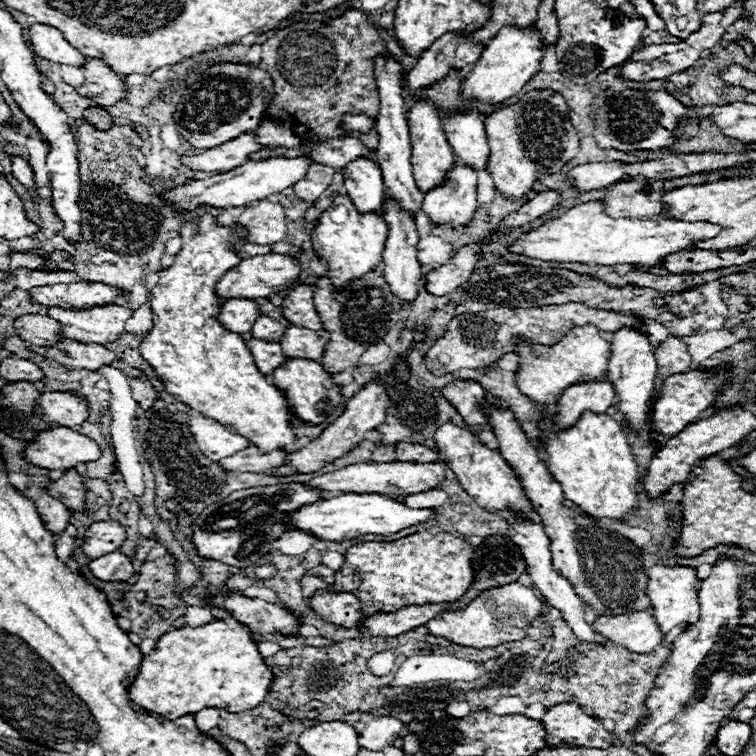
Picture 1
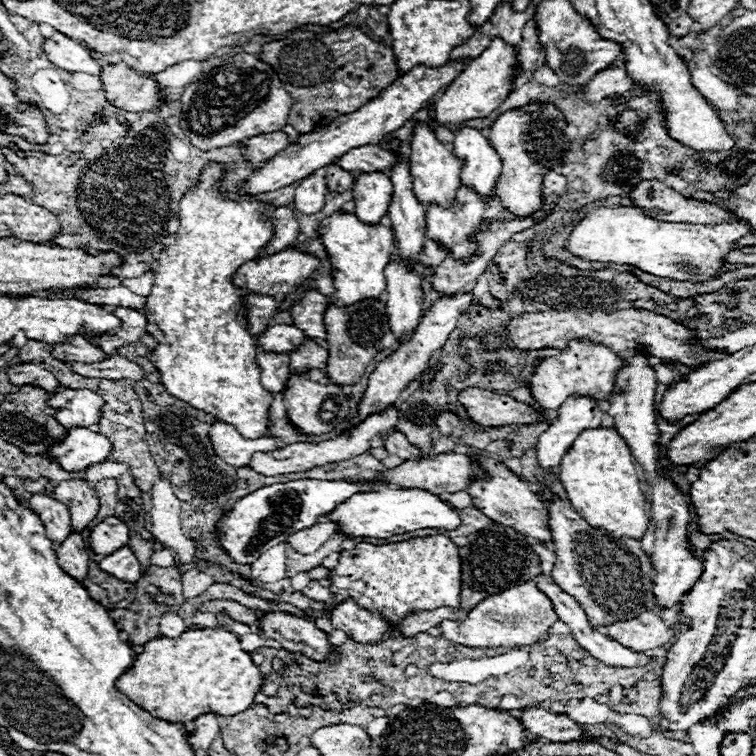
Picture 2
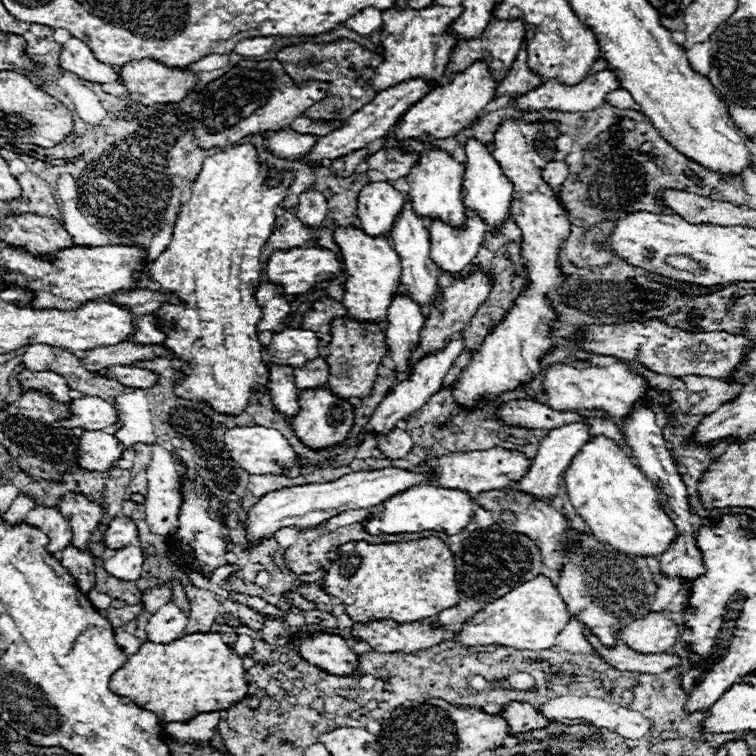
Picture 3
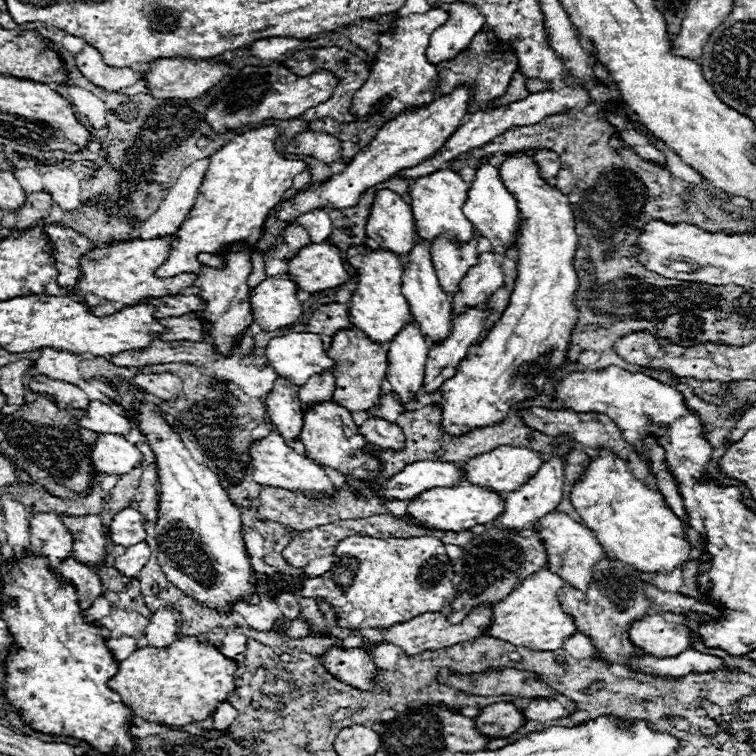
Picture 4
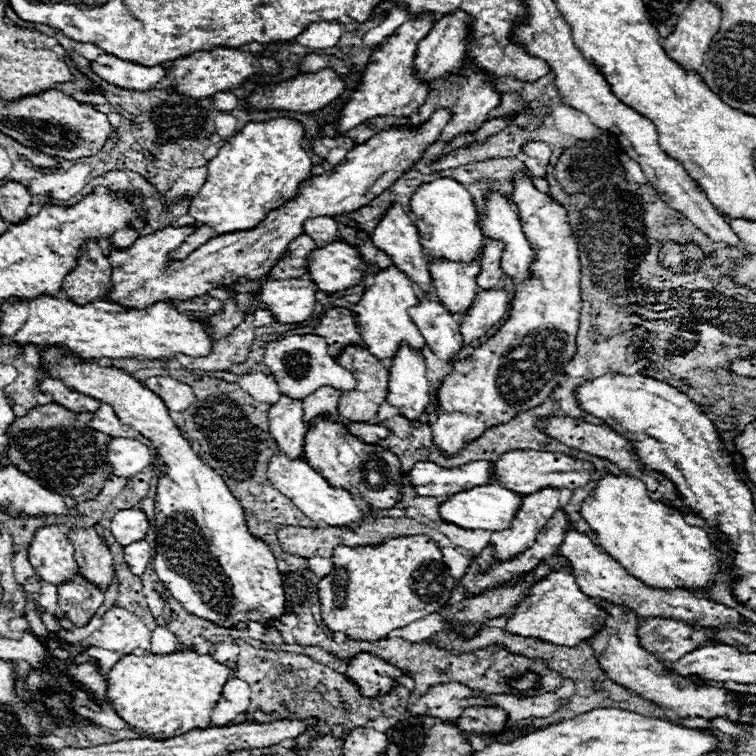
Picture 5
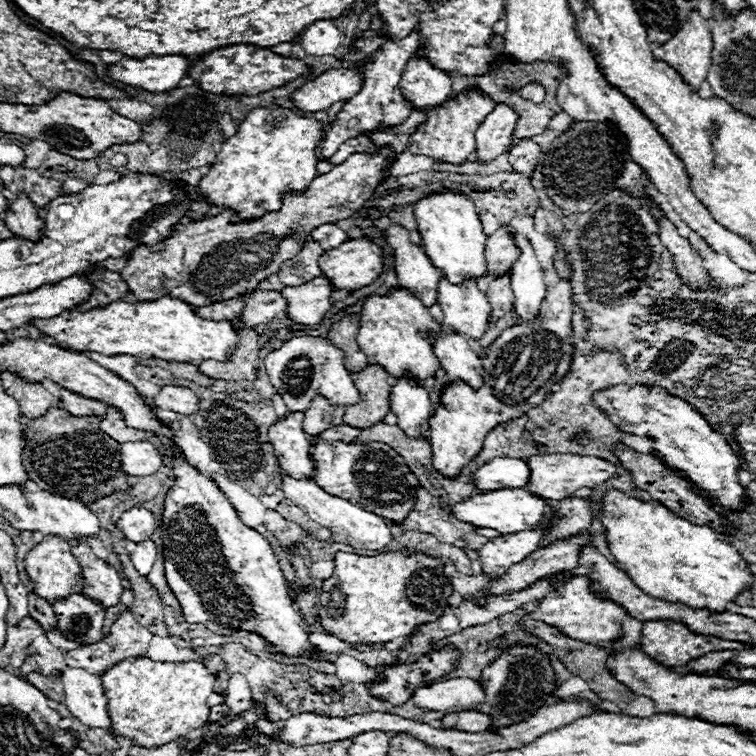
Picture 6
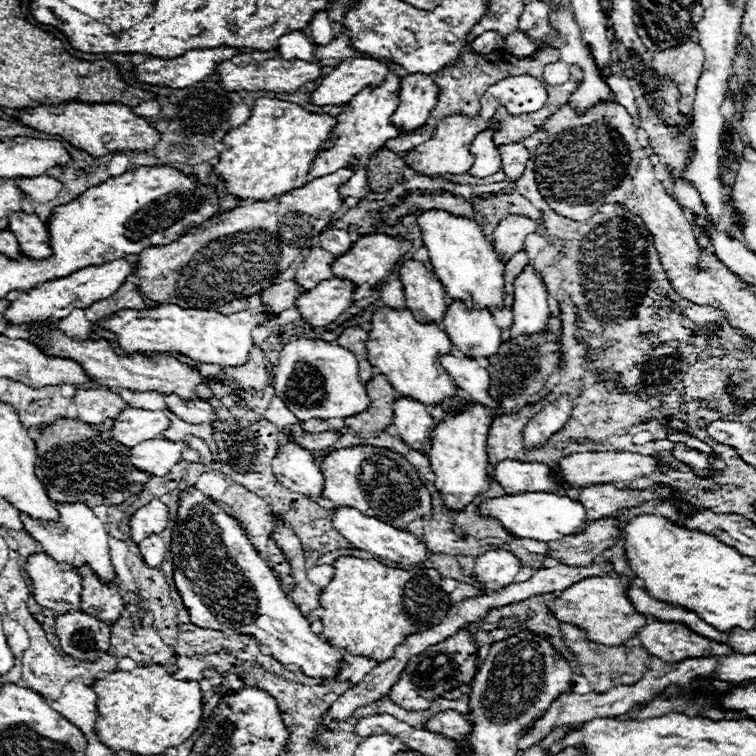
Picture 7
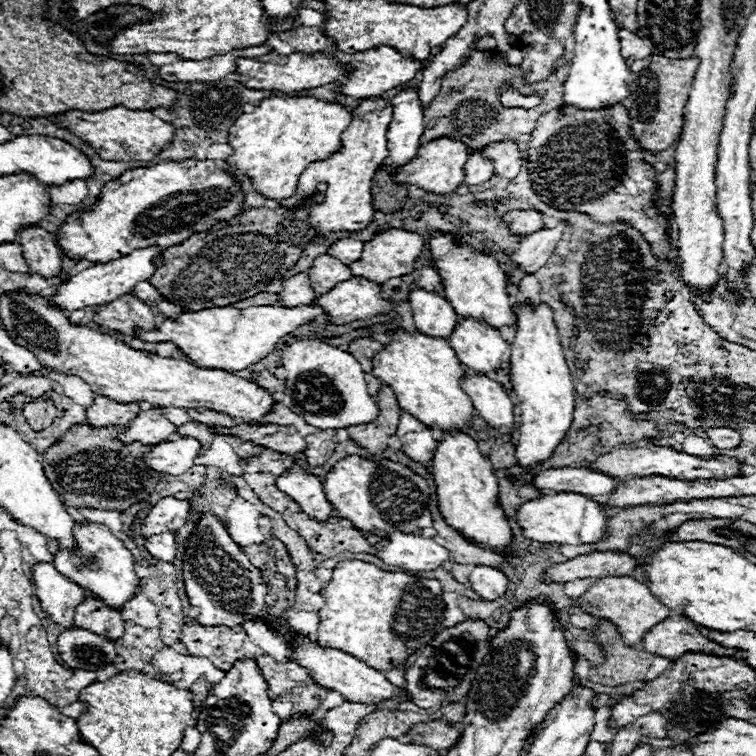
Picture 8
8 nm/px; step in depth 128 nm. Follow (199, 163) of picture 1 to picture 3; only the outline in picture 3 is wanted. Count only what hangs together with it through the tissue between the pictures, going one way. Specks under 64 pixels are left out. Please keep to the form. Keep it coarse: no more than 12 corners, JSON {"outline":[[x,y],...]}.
{"outline":[[290,128],[270,134],[268,150],[278,158],[304,158],[318,136]]}

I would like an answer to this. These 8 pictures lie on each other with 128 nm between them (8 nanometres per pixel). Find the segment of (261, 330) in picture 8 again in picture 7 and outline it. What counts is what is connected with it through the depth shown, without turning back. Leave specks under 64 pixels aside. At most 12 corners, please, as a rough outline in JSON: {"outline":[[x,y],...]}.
{"outline":[[120,310],[96,322],[132,352],[242,366],[264,310]]}

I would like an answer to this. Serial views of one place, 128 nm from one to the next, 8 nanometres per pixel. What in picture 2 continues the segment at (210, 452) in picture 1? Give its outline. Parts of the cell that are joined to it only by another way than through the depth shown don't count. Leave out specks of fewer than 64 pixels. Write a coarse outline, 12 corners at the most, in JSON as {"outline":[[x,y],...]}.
{"outline":[[214,422],[216,454],[246,468],[256,452],[278,450],[274,436],[244,438],[232,424]]}

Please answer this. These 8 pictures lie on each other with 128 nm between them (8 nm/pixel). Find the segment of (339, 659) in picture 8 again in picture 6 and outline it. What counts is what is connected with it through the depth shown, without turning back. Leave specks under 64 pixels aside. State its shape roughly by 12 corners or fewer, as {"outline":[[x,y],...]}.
{"outline":[[184,458],[162,556],[186,622],[318,660],[262,534]]}

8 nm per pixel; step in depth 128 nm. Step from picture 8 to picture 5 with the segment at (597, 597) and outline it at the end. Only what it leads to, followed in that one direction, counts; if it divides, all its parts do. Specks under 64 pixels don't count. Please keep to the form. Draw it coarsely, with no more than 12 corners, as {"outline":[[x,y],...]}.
{"outline":[[552,572],[508,618],[506,632],[576,646],[608,612],[570,572]]}

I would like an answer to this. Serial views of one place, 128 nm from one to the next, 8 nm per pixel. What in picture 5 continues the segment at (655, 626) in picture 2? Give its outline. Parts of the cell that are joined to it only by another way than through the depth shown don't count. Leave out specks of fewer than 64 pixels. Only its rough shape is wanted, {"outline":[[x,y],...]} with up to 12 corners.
{"outline":[[668,618],[644,620],[638,640],[662,662],[712,642],[704,630]]}

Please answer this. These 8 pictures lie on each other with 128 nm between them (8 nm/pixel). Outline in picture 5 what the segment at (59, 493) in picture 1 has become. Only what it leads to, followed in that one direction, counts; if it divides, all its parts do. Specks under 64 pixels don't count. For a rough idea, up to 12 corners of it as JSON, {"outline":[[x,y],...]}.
{"outline":[[72,528],[80,574],[100,590],[114,584],[112,554],[96,530]]}

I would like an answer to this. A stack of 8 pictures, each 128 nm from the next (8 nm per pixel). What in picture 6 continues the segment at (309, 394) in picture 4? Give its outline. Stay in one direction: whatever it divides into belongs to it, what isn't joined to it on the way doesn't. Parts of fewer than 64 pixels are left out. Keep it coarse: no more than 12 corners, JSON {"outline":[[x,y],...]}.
{"outline":[[326,398],[312,400],[304,416],[304,432],[320,434],[340,426],[342,406],[330,406]]}

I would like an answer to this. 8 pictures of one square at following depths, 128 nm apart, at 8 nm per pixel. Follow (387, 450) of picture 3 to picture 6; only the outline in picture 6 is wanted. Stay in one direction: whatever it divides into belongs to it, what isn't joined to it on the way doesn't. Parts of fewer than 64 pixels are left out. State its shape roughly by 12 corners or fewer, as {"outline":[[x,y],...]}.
{"outline":[[342,424],[320,432],[314,440],[352,442],[362,430]]}

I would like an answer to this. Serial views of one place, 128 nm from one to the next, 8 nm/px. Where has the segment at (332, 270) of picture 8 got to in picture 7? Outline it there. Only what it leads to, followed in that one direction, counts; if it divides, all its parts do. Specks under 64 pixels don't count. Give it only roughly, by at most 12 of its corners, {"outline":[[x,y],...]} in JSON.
{"outline":[[310,248],[294,264],[296,282],[312,290],[318,282],[336,278],[336,256]]}

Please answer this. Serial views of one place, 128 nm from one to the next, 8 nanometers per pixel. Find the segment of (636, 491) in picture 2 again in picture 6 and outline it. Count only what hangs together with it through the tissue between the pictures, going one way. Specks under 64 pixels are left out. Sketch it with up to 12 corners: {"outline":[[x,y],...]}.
{"outline":[[618,490],[602,524],[654,598],[726,612],[754,580],[708,526]]}

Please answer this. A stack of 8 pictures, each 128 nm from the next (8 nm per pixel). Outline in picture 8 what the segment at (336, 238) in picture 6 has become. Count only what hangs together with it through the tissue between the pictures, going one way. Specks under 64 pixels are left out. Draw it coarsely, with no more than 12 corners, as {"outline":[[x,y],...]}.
{"outline":[[342,238],[328,254],[344,264],[360,258],[360,240]]}

